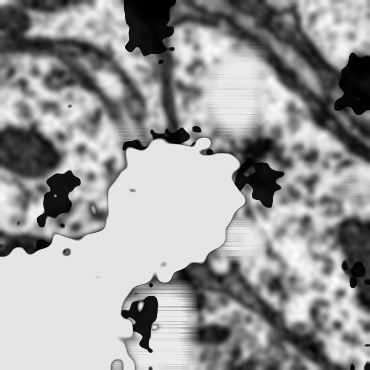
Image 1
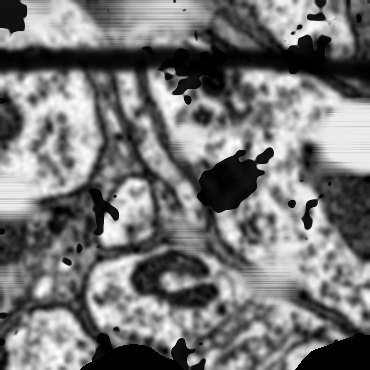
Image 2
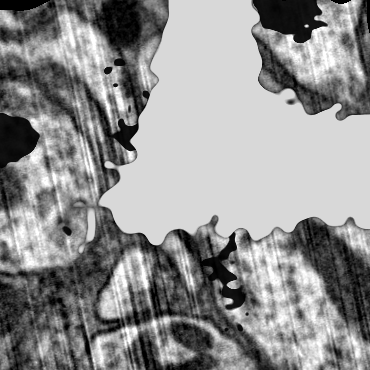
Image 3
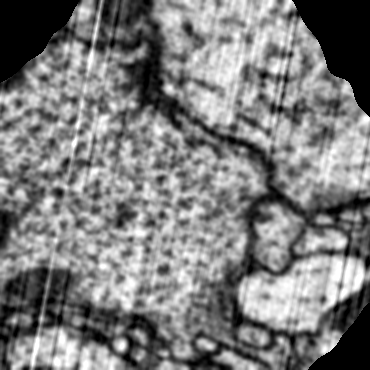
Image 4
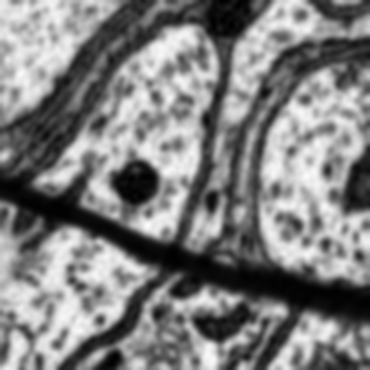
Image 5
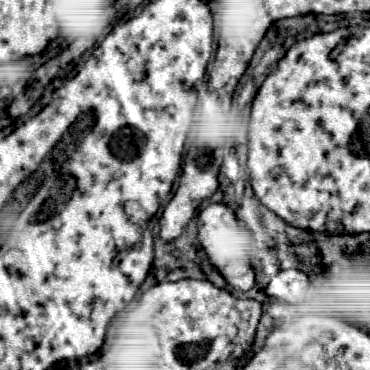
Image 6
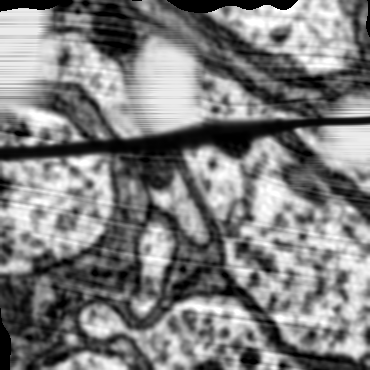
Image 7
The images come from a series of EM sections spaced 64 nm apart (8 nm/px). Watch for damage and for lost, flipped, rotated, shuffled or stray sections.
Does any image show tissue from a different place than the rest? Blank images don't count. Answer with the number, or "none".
4

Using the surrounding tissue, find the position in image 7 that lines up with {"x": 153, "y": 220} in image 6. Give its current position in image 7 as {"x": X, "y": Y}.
{"x": 220, "y": 225}

